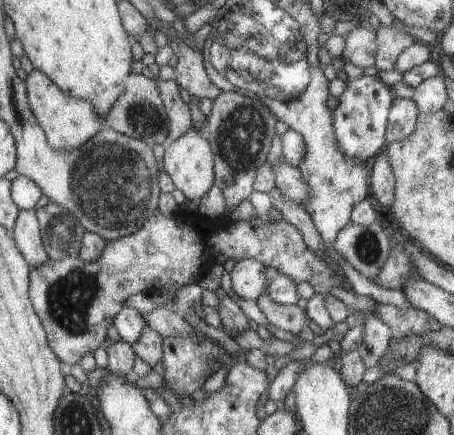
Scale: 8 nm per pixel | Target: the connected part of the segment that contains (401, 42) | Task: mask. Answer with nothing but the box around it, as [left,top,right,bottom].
[373,24,415,71]

